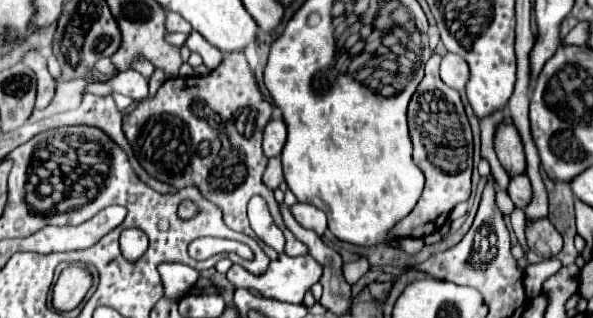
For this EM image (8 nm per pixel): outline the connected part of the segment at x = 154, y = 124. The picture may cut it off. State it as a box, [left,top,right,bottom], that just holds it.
[124,51,306,257]

